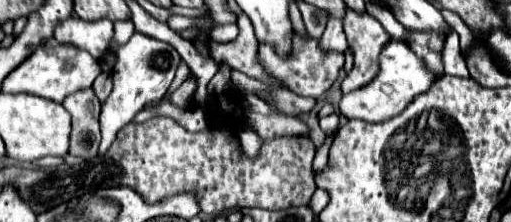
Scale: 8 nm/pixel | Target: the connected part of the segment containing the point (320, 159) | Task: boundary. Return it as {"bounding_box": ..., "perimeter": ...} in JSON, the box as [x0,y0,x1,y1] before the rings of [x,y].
{"bounding_box":[314,136,334,170],"perimeter":[[[326,136],[326,140],[322,142],[322,146],[318,148],[316,158],[314,158],[314,170],[320,170],[320,166],[322,166],[322,164],[326,164],[326,152],[328,152],[328,148],[330,148],[332,140],[334,140],[334,138],[328,138],[328,136]]]}

